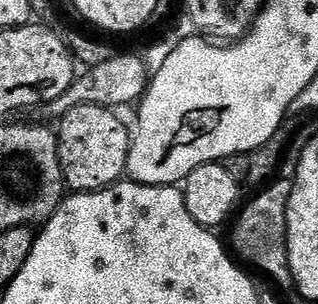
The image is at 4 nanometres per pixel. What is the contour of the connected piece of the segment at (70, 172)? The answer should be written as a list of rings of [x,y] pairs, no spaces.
[[[81,106],[72,108],[60,120],[62,127],[57,127],[58,135],[58,159],[62,169],[62,179],[66,182],[67,191],[90,194],[94,190],[106,190],[127,173],[130,165],[131,131],[117,118],[113,109],[105,106]]]

